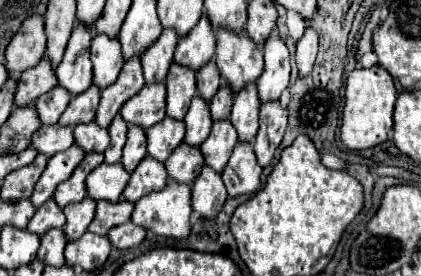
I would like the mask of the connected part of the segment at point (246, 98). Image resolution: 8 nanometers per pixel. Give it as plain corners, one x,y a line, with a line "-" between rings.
248,84
244,92
238,92
234,98
234,108
230,122
238,132
240,142
252,142
258,132
258,112
260,112
260,100
256,94
256,84

